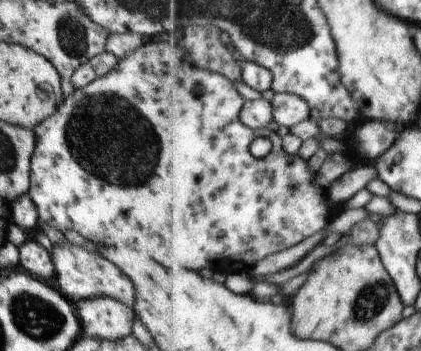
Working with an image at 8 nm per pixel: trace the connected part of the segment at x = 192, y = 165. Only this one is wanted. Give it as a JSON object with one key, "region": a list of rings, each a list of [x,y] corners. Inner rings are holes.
{"region":[[[165,37],[148,40],[139,49],[120,59],[109,73],[98,77],[84,88],[75,89],[71,96],[64,98],[51,117],[34,127],[36,146],[30,159],[28,194],[37,206],[38,228],[42,229],[42,223],[49,223],[63,235],[66,229],[74,229],[97,247],[103,244],[115,247],[119,253],[129,249],[137,255],[151,255],[155,261],[170,268],[181,266],[197,271],[211,269],[211,273],[225,271],[226,274],[249,272],[269,255],[295,247],[303,243],[307,237],[321,233],[321,229],[329,225],[327,187],[317,183],[316,173],[308,160],[300,153],[292,155],[284,148],[284,137],[279,133],[269,128],[255,129],[245,125],[242,113],[246,103],[232,79],[225,74],[195,65],[193,54],[183,48],[179,41],[172,44]],[[257,137],[268,137],[273,143],[271,153],[264,158],[257,158],[251,153],[251,145]]]}

